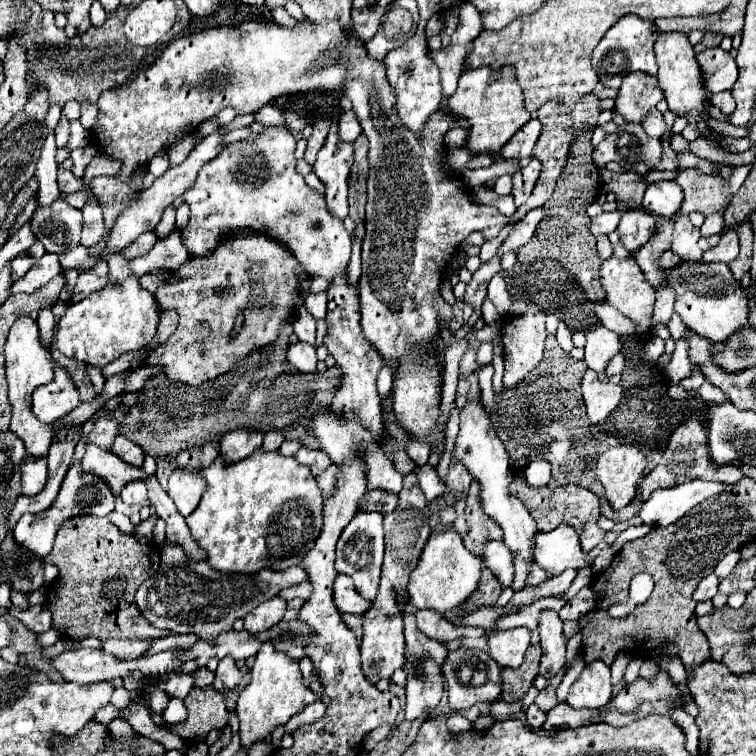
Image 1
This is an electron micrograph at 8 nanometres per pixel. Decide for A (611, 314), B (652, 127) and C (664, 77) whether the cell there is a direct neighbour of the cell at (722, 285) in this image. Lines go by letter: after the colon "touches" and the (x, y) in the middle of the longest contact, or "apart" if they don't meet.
A: apart
B: apart
C: apart

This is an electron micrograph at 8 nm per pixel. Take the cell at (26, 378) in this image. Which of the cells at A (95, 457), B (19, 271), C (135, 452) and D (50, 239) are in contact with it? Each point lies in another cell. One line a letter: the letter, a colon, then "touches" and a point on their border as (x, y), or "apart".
A: apart
B: apart
C: apart
D: apart

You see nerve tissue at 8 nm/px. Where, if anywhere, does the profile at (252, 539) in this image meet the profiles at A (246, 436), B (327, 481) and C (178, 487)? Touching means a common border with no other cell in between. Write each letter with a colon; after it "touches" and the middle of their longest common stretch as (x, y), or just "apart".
A: touches (238, 460)
B: touches (319, 487)
C: touches (201, 495)

